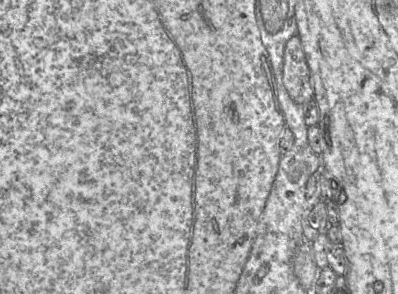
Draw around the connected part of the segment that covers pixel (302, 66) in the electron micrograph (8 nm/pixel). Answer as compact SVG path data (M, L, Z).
M298 35L291 37L284 49L282 86L299 105L314 99L311 71Z

